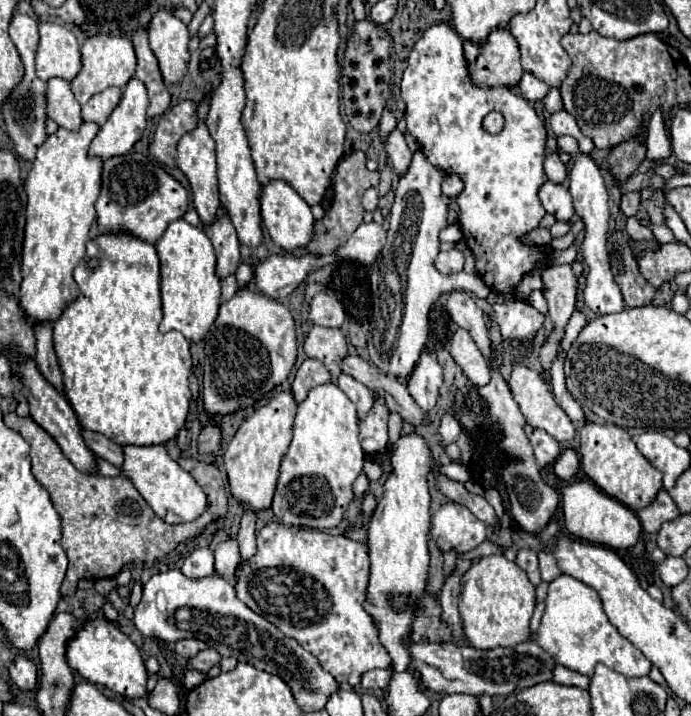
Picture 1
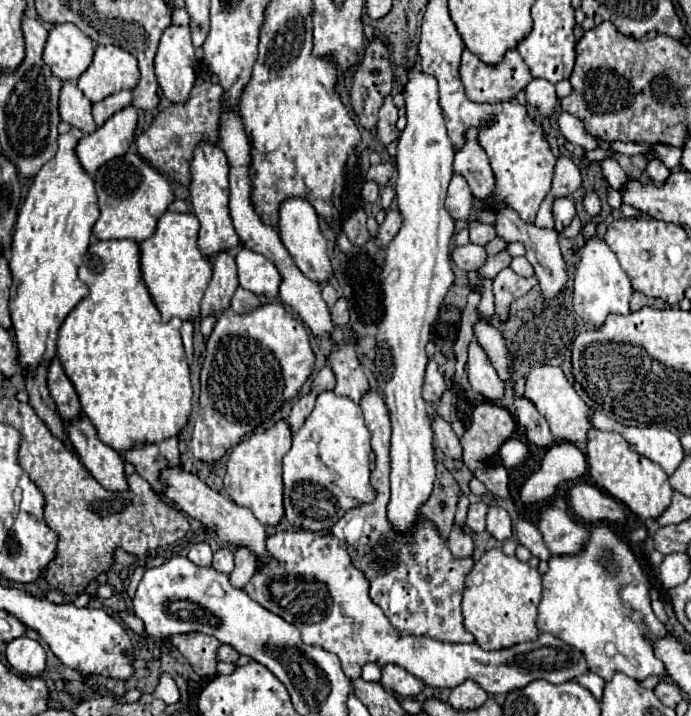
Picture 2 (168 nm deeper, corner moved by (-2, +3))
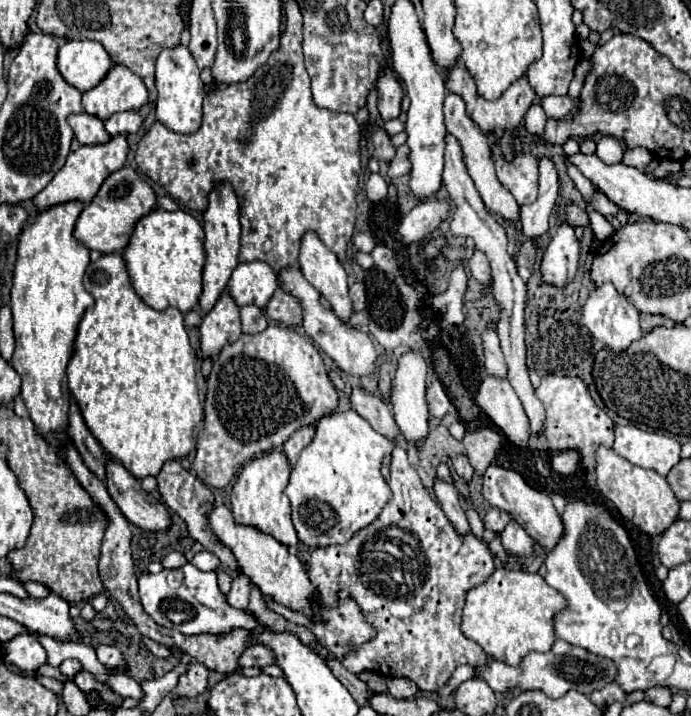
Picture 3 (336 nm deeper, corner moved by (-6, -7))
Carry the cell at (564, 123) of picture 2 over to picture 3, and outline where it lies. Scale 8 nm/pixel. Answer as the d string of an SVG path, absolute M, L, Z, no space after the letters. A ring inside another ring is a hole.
M603 136L599 142L597 142L597 156L605 162L605 164L617 164L621 162L623 158L623 152L625 152L625 146L611 138L611 136Z

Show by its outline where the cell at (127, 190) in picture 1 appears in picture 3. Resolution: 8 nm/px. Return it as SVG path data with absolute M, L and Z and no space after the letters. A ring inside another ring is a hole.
M125 166L117 172L113 172L101 184L101 188L95 194L95 198L91 200L91 204L87 204L85 210L81 212L73 234L89 250L99 250L101 254L123 252L123 248L127 248L127 240L131 240L131 232L133 232L135 224L143 216L147 216L147 212L153 212L155 208L157 208L155 190L133 168Z

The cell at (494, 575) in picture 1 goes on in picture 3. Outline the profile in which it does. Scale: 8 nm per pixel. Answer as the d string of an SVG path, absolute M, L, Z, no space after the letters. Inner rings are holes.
M495 568L495 572L483 584L467 592L461 630L489 656L509 666L517 666L529 652L551 650L555 642L553 616L565 606L565 598L557 590L547 586L539 574Z

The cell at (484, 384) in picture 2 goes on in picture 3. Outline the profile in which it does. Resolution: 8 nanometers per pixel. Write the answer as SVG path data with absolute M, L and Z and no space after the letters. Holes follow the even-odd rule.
M483 376L475 400L479 408L493 420L499 430L503 430L503 434L513 444L527 446L529 422L521 400L517 398L509 380L499 380L497 376Z

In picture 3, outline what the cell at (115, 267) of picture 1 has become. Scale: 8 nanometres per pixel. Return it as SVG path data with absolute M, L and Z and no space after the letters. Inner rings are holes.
M119 252L115 254L103 254L97 262L91 262L85 274L85 290L95 298L93 308L89 308L77 328L77 338L75 338L75 348L73 348L73 356L69 360L67 366L67 380L69 380L69 390L75 398L75 402L81 408L81 414L85 418L85 424L89 426L89 430L93 432L93 436L99 440L99 444L105 448L105 452L109 452L115 460L119 460L135 478L143 478L143 476L157 476L157 472L161 470L165 460L171 458L183 458L189 454L189 450L195 444L195 434L201 426L203 420L203 406L199 402L199 394L197 394L196 367L194 353L189 346L189 336L183 328L183 314L177 308L167 308L165 312L157 312L153 308L149 308L133 290L131 280L129 280L129 272L127 272L127 264L123 260L123 256Z

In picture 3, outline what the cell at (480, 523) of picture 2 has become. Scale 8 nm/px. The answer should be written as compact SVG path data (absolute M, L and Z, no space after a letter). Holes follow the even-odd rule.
M489 508L489 510L485 512L483 524L485 524L485 528L487 528L487 530L493 530L495 534L499 534L499 532L507 526L507 522L509 522L509 520L511 520L511 516L509 516L507 512L497 510L497 508Z

